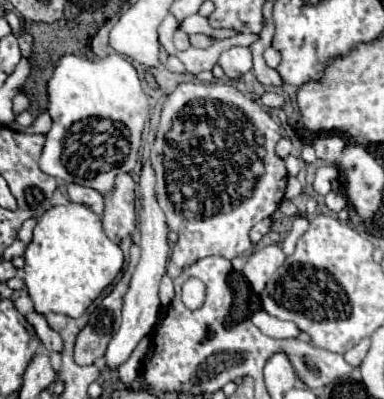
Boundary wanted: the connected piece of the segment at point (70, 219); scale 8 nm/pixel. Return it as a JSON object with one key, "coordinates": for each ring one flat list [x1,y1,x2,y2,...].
{"coordinates":[[69,202,65,206,53,206,49,208,39,220,33,230,33,240,29,242,25,250,25,268,23,268,23,280,29,290,29,296,35,304,35,312,49,314,59,312,71,318,83,316,87,306,115,280,115,276,123,268,123,252,119,244,111,242,101,226,101,216,97,216,91,208,83,204]]}

